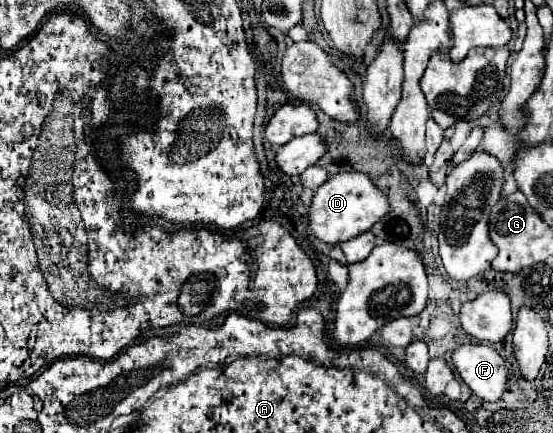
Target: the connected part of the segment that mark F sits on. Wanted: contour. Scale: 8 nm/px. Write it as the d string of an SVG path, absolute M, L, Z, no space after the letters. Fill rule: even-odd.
M459 345L453 355L453 365L469 389L485 399L497 401L507 391L507 367L505 359L489 345Z

